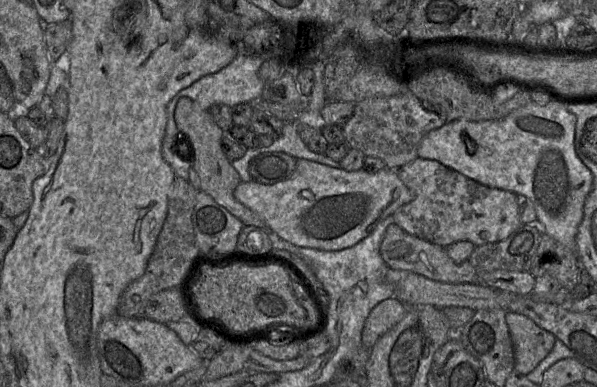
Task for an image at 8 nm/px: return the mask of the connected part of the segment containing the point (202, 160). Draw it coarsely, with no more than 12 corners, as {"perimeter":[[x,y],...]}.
{"perimeter":[[188,97],[176,105],[180,140],[193,149],[200,190],[244,226],[267,229],[234,197],[241,178],[224,131]]}

